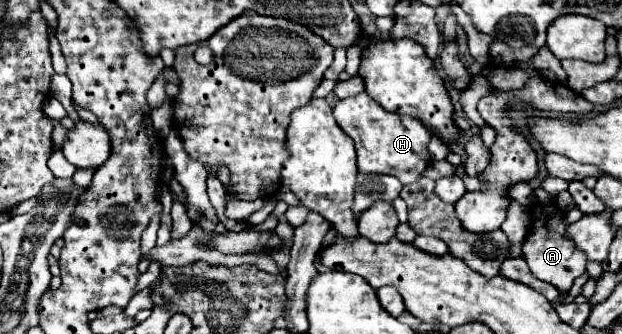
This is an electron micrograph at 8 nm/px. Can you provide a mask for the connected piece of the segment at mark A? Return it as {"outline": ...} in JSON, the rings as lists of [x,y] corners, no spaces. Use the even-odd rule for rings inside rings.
{"outline":[[[537,202],[533,206],[533,228],[523,244],[523,258],[535,278],[557,286],[559,292],[569,292],[575,278],[585,272],[587,262],[583,250],[577,250],[575,242],[569,236],[565,236],[565,232],[567,224],[563,210],[559,210],[555,204],[543,204],[543,202]]]}

